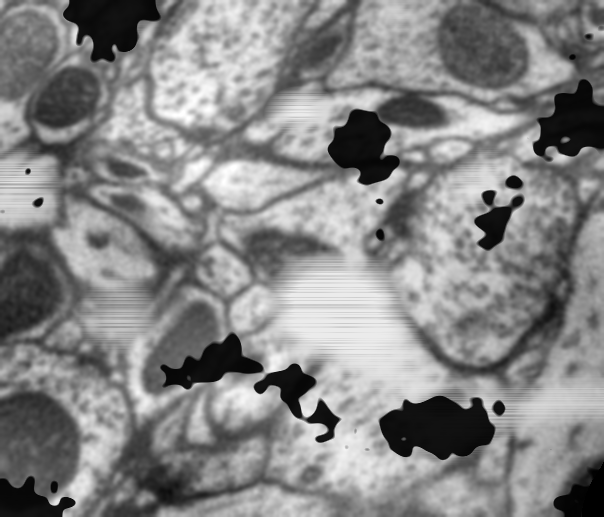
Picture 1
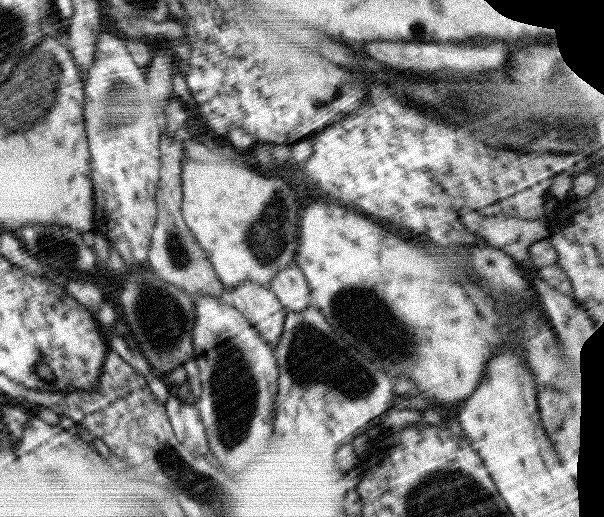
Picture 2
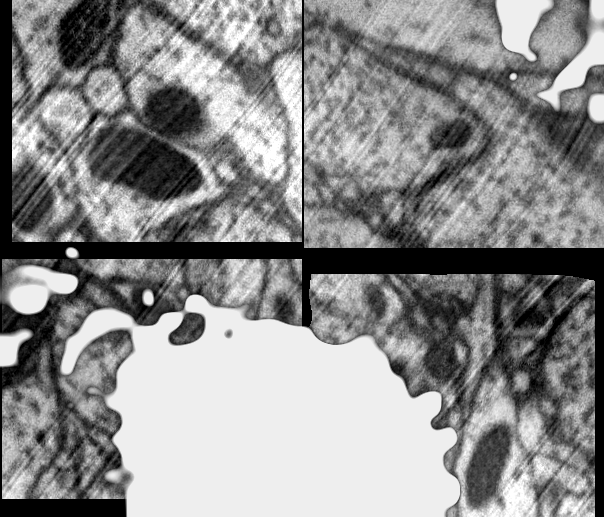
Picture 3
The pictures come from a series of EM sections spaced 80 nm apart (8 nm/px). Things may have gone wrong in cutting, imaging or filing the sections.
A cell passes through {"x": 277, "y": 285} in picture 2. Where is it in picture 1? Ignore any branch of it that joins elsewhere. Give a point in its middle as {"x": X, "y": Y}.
{"x": 260, "y": 303}

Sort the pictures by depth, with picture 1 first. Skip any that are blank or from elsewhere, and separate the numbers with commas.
1, 3, 2

